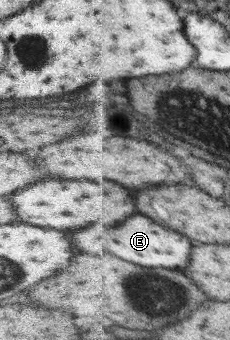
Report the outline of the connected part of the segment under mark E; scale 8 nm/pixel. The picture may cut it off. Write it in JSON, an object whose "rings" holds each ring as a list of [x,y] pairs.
{"rings":[[[141,214],[131,216],[127,222],[121,222],[119,226],[113,226],[113,228],[89,224],[85,228],[71,232],[69,242],[77,252],[87,252],[87,254],[111,252],[127,262],[141,264],[147,268],[177,268],[177,266],[187,266],[189,262],[189,238],[173,230],[167,230],[161,224],[155,224],[151,218]]]}

